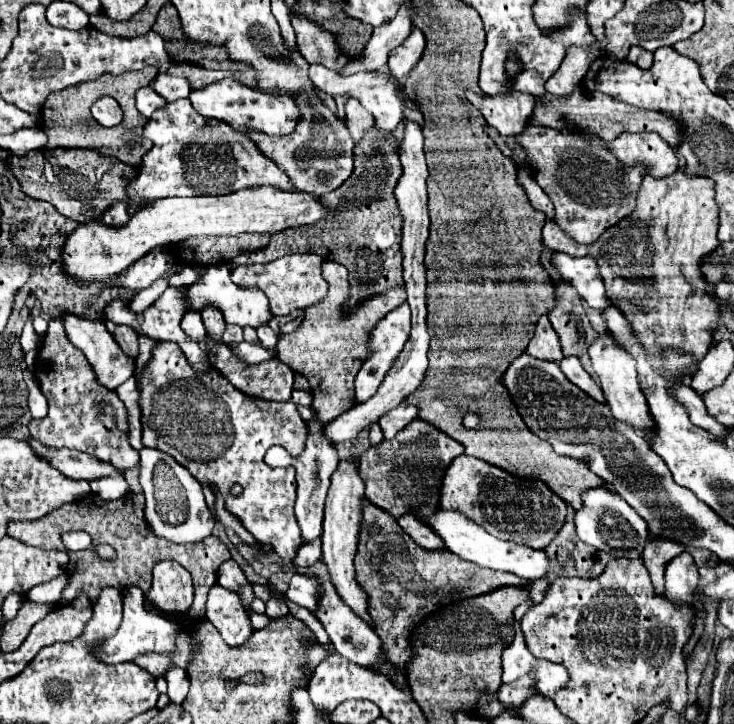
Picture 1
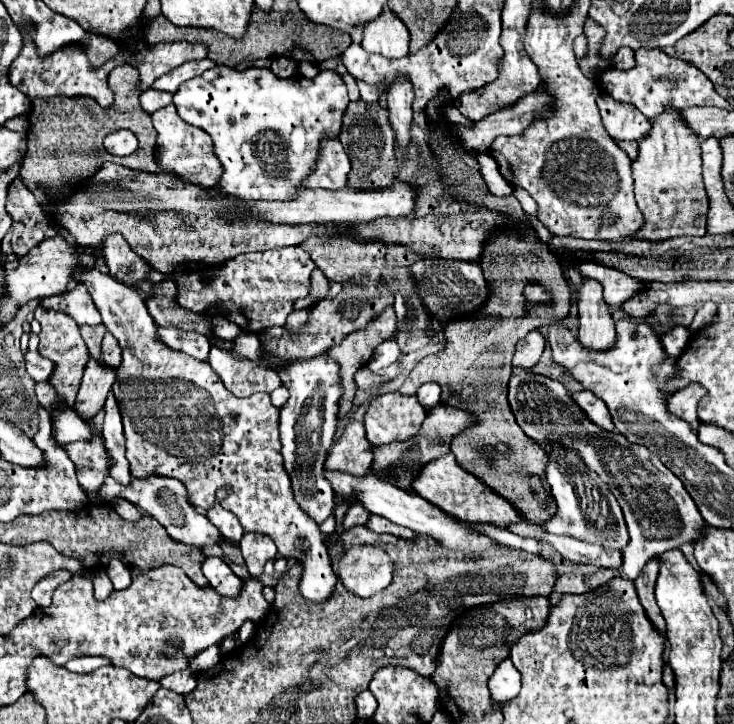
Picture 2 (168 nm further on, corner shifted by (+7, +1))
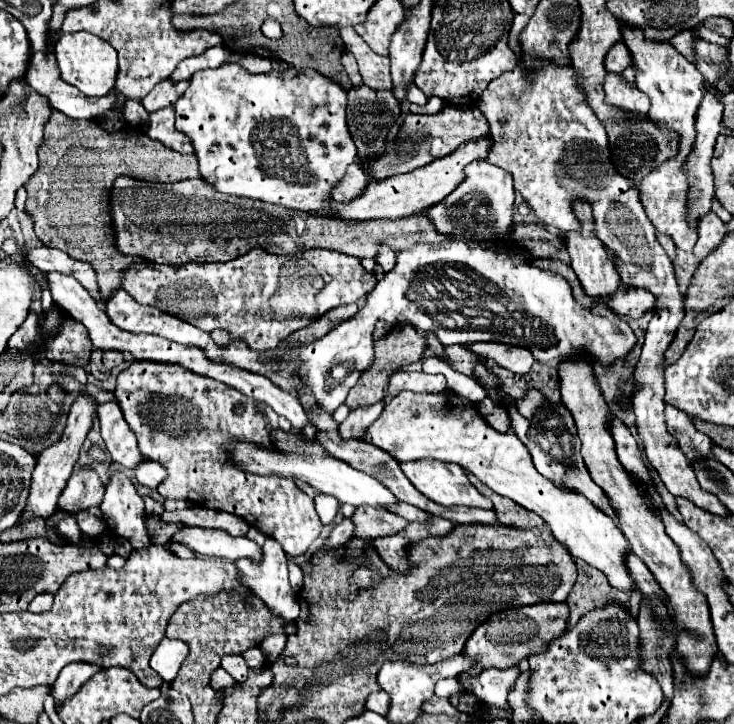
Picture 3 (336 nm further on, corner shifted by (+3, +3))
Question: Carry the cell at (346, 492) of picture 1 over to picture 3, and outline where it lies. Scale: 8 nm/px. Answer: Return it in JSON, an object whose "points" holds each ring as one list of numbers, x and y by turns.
{"points":[[375,403,369,407,359,407,349,411,349,417,339,425,339,435,343,435,343,439,359,439,359,435,363,435,363,431,381,415,385,403]]}

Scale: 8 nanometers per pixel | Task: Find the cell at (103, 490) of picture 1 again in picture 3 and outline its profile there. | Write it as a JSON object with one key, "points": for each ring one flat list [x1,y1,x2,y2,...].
{"points":[[183,527,173,541,179,541,187,545,197,555,209,555,209,557,223,557,223,559,241,559,249,557,251,561,259,563,263,557,263,551,257,543,253,543,247,537,231,537,225,531,215,529,201,529,201,527]]}

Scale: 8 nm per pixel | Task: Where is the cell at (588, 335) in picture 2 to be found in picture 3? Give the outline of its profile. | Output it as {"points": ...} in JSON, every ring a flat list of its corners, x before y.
{"points":[[577,197,573,199,573,213,575,217,579,219,581,227,577,231,569,231,565,233,565,249,571,257,571,267,573,271,577,273,583,289,587,291,589,297,593,297,595,301,607,301,609,295,613,295,617,289,619,289,619,275,615,271,615,265,613,265,613,255,609,253,609,249,601,243,601,239,597,237,595,233,595,221,593,221,593,211,591,211,591,203]]}

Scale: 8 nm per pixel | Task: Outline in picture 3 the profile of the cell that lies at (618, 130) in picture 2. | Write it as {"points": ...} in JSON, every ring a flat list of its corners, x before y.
{"points":[[609,73,605,79,605,95,607,101,623,107,625,111,633,111,633,113,647,113,649,111,649,97,639,91,633,83,627,83,621,75]]}

